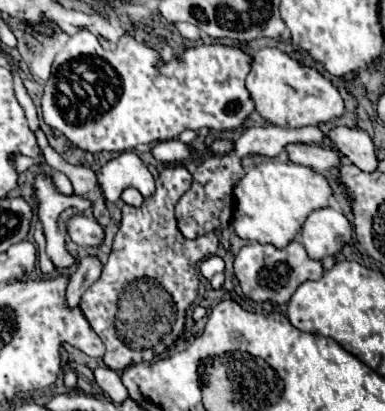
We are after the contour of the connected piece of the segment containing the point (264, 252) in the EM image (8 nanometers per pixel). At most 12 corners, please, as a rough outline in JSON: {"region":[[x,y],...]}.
{"region":[[297,238],[249,242],[235,258],[243,296],[285,304],[323,262]]}

